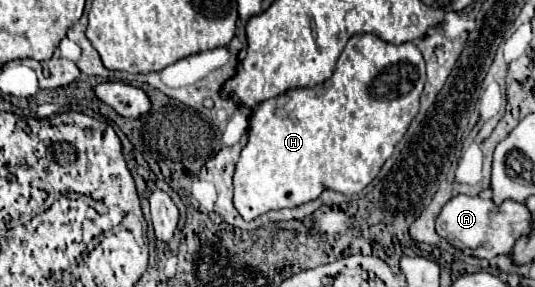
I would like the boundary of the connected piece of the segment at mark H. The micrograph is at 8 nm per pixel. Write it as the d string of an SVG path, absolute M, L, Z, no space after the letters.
M353 35L333 75L315 87L289 89L283 95L263 101L251 115L249 141L237 161L233 185L233 203L245 221L283 207L299 207L317 199L323 189L333 189L345 195L363 191L391 157L395 145L405 135L409 123L419 111L419 97L425 85L425 61L413 43L393 45L377 35Z

